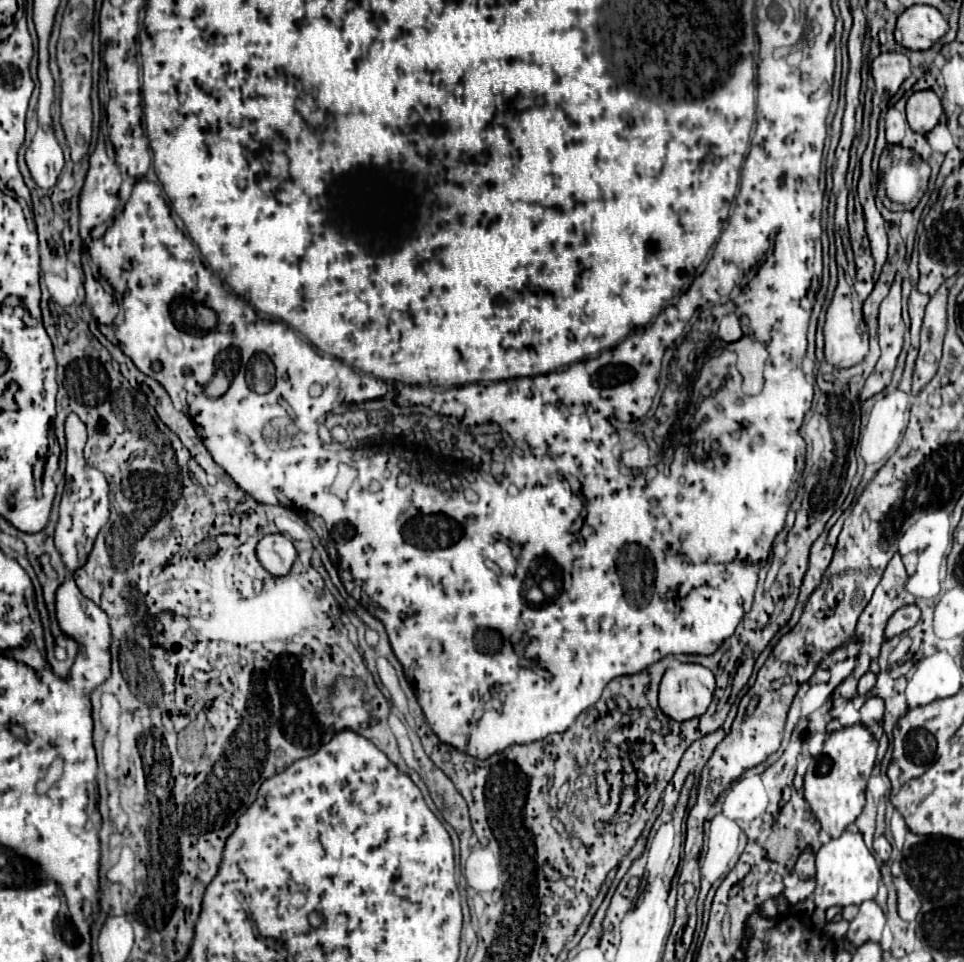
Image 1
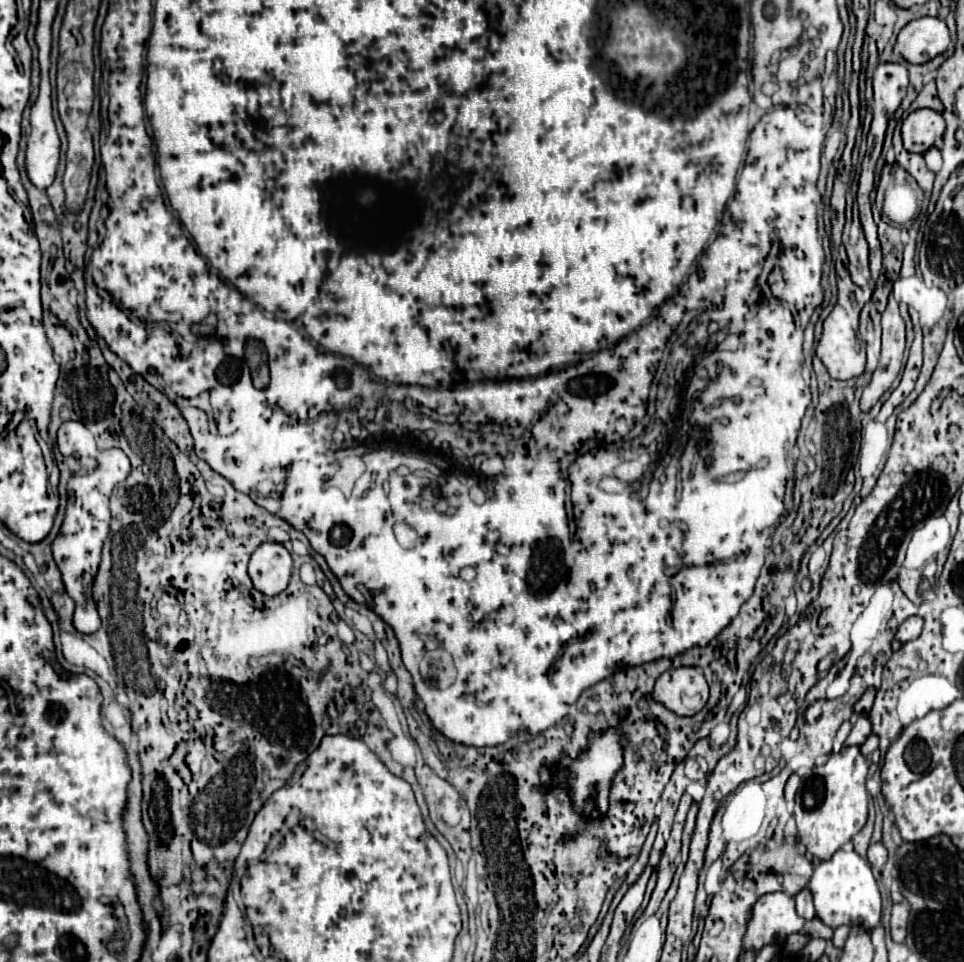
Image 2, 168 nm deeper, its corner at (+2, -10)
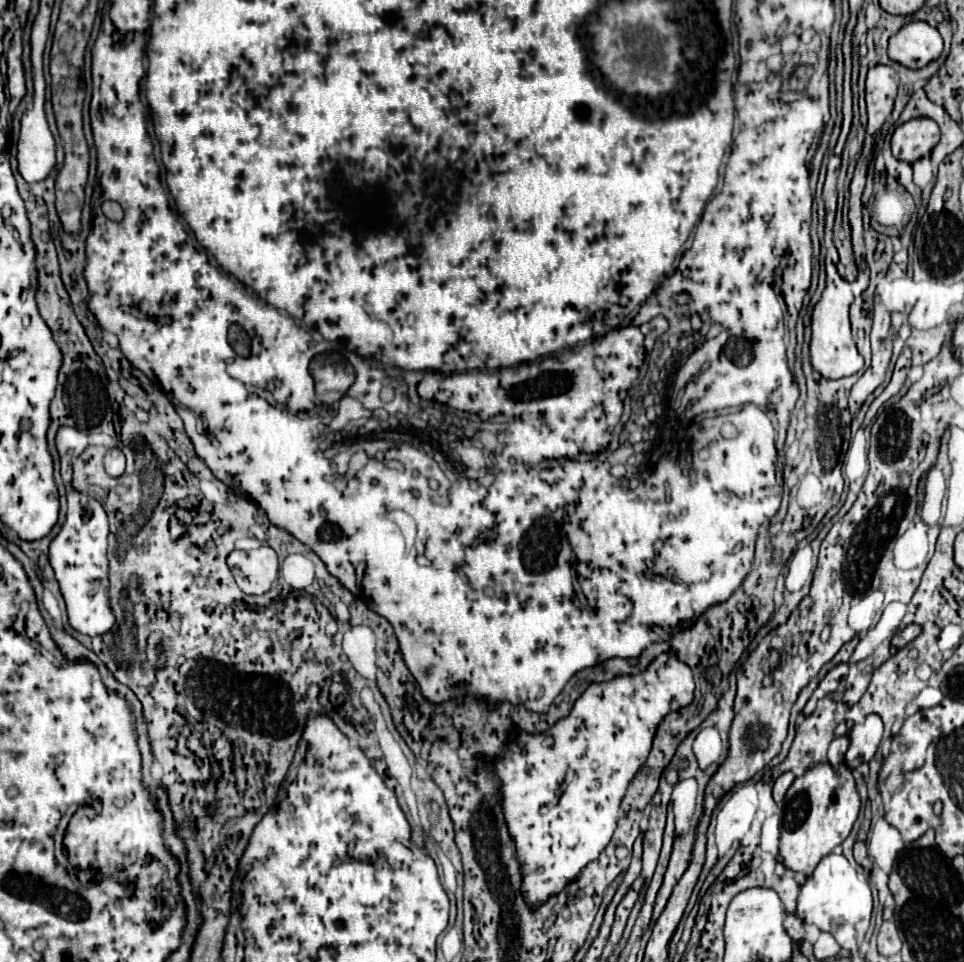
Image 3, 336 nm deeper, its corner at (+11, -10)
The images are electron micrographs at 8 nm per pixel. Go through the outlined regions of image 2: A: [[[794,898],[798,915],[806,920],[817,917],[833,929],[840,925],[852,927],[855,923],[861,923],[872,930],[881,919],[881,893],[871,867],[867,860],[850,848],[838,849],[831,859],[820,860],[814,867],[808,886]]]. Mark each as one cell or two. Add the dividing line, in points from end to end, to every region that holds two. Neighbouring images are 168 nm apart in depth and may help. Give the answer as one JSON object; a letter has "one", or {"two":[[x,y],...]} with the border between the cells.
{"A":{"two":[[808,886],[807,888],[812,895],[816,916]]}}

